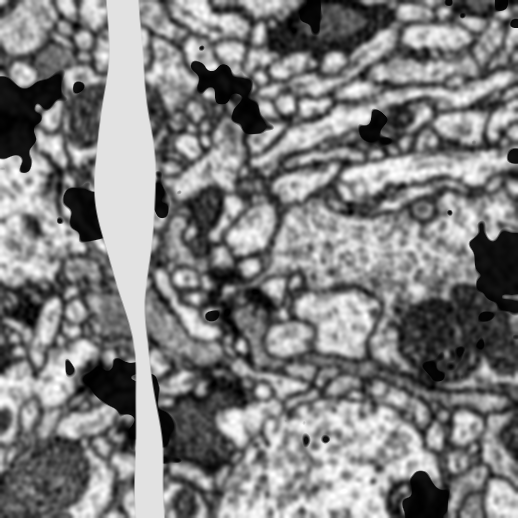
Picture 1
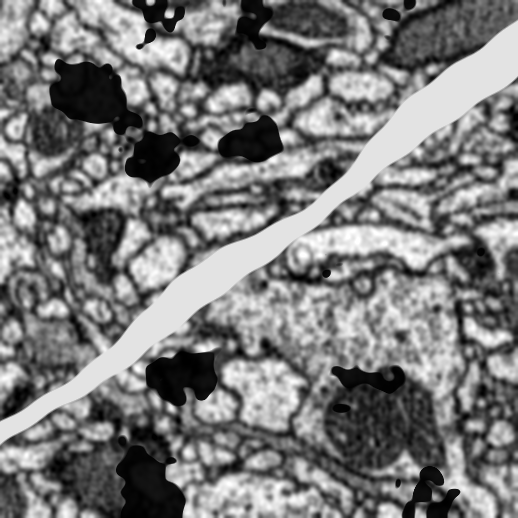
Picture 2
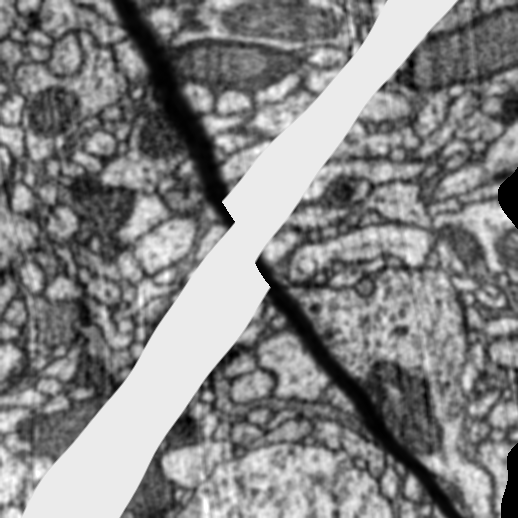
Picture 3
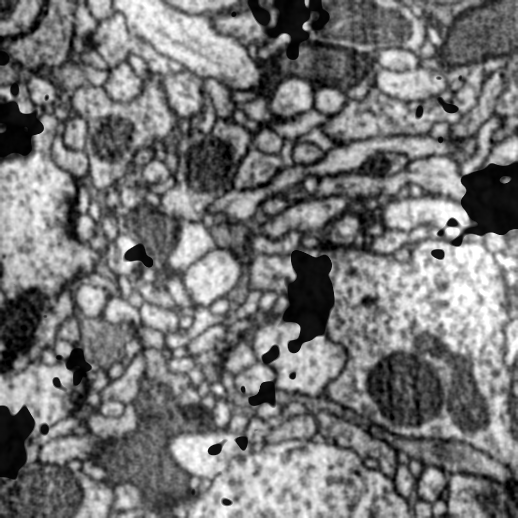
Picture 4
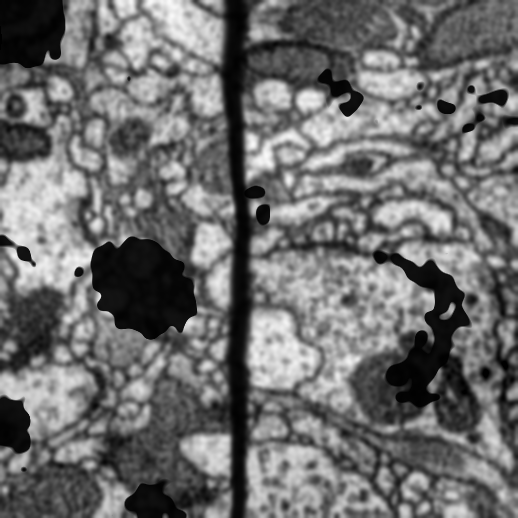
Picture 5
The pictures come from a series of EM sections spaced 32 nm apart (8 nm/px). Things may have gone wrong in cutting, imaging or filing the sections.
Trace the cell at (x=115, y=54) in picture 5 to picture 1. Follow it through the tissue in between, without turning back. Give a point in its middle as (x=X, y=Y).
(x=84, y=39)

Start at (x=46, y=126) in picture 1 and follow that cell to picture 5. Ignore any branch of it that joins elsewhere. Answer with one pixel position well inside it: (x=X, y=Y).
(x=96, y=129)

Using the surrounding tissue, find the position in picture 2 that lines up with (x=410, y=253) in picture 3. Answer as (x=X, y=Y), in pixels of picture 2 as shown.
(x=412, y=257)

